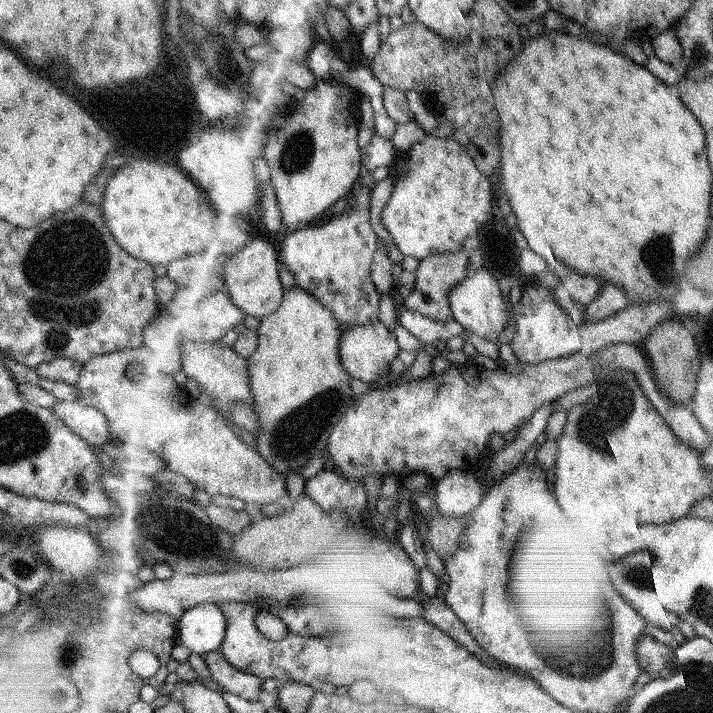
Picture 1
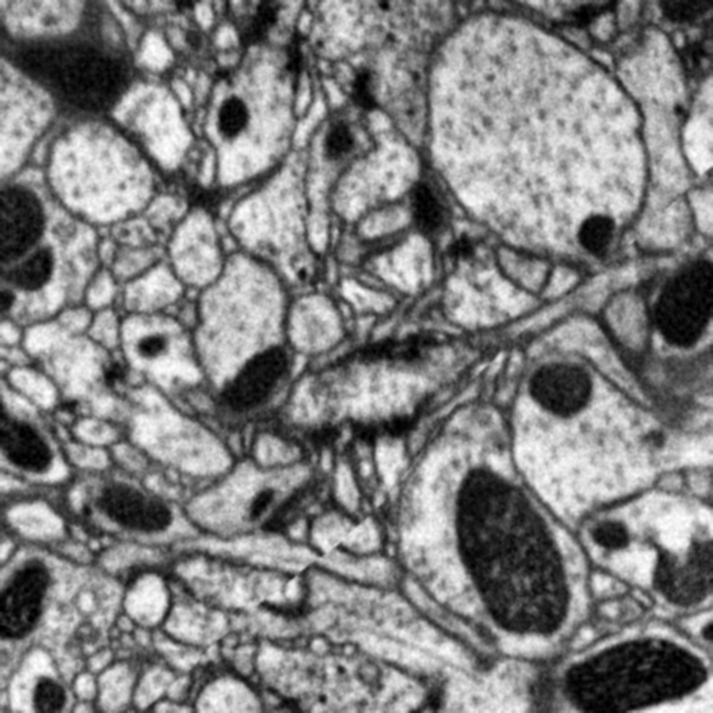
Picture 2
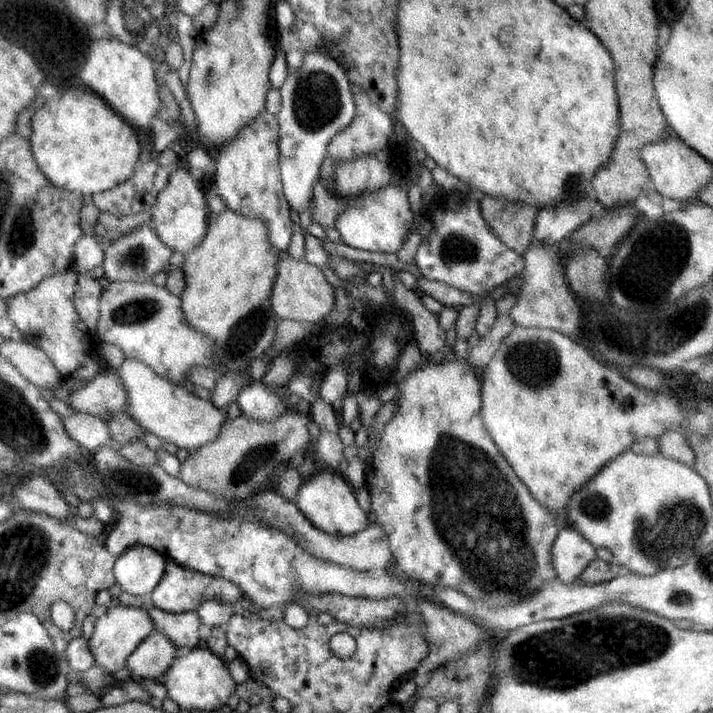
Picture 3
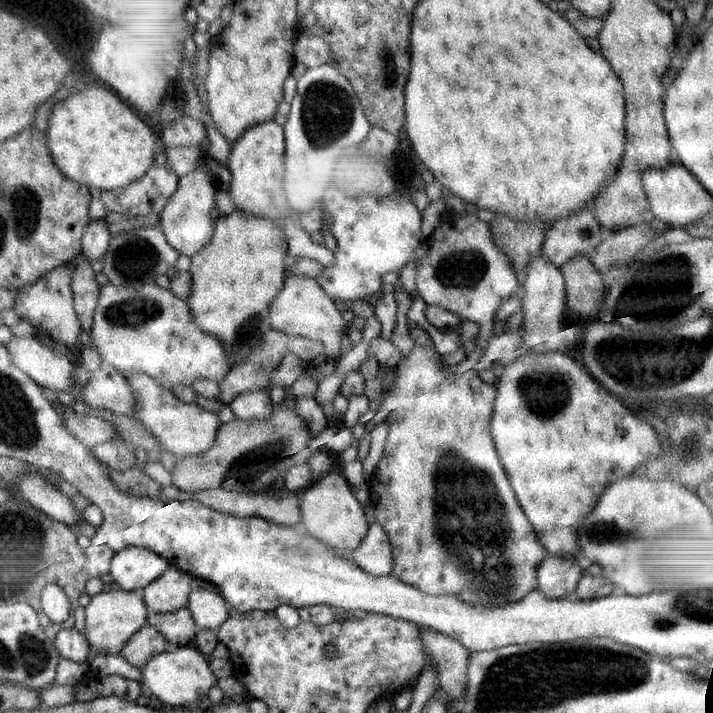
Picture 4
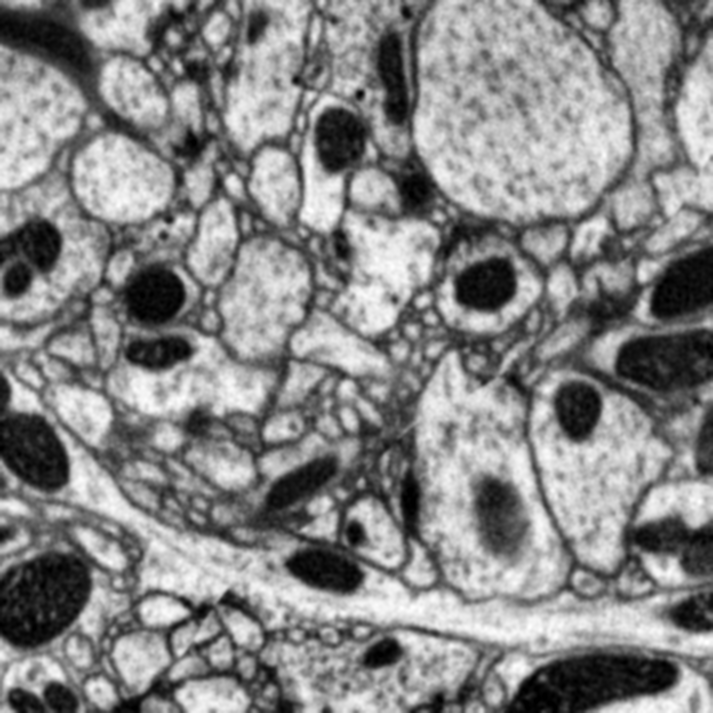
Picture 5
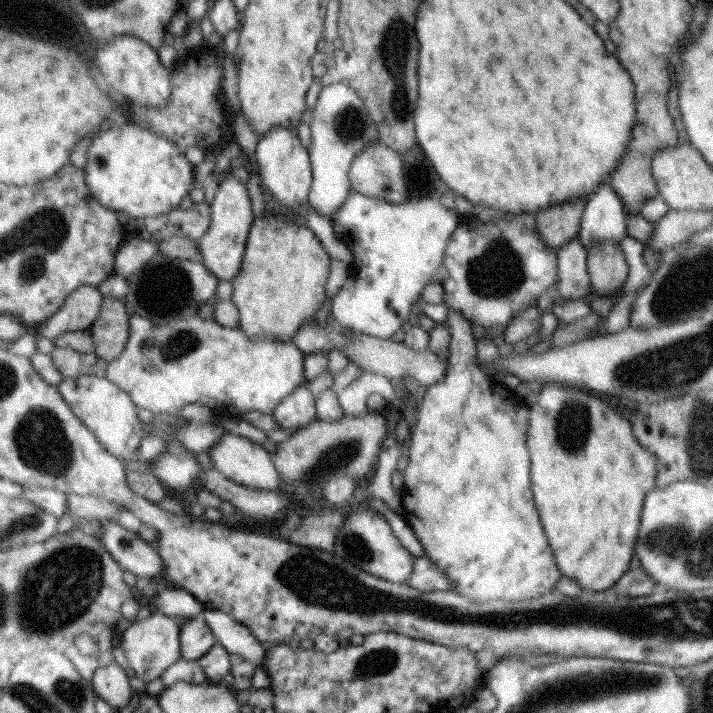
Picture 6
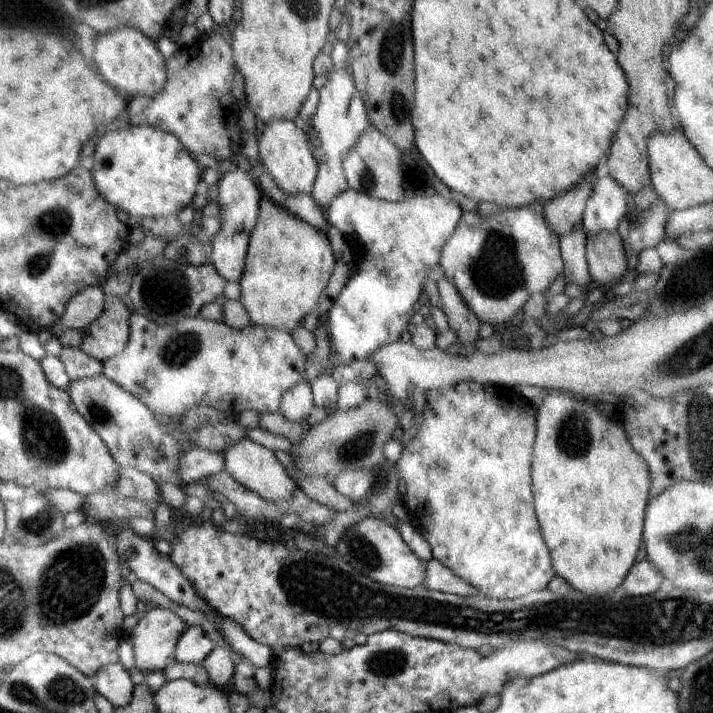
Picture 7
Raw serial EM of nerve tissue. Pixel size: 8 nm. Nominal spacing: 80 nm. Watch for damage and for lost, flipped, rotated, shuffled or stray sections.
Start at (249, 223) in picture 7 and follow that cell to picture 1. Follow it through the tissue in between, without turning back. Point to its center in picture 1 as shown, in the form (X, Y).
(252, 280)

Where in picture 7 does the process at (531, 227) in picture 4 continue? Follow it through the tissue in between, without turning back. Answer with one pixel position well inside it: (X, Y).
(564, 213)

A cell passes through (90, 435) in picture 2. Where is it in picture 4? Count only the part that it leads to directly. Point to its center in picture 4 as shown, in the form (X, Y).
(109, 390)

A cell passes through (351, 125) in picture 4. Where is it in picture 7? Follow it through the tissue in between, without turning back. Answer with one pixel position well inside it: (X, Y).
(341, 118)

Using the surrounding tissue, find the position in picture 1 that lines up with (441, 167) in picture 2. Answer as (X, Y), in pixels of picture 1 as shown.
(507, 200)

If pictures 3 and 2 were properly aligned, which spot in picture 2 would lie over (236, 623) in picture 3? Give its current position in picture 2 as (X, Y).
(262, 646)

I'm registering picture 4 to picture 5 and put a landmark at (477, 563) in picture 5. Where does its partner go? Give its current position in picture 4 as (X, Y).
(442, 551)

